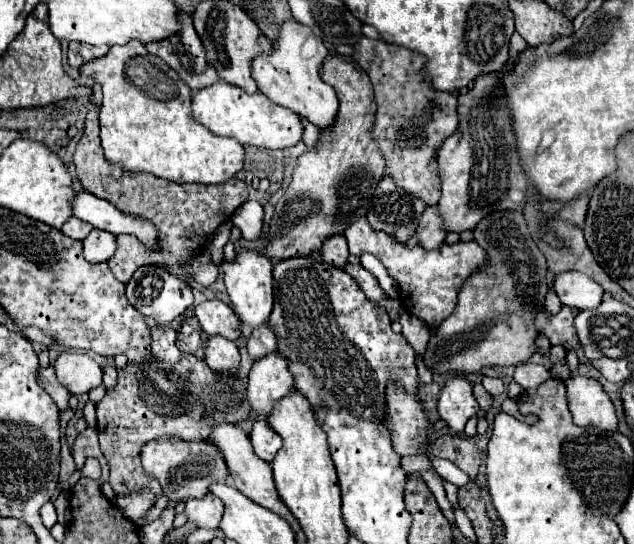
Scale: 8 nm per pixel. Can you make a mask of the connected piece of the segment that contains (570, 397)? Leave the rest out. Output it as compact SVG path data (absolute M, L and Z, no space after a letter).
M581 374L569 376L565 380L567 402L575 424L597 426L603 430L617 430L617 416L613 402L595 378Z

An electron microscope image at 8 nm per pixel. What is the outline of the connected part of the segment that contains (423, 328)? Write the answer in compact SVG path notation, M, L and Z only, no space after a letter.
M403 312L399 322L403 326L403 336L409 340L413 350L417 354L425 354L427 342L429 342L429 328L427 328L427 324L423 320L419 320L417 316L409 314L409 312Z

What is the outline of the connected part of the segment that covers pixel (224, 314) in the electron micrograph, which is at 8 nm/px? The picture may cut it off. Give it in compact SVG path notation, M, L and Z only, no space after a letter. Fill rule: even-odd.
M207 300L195 306L195 316L207 336L219 334L229 340L237 340L241 336L239 316L233 312L231 306L221 300Z

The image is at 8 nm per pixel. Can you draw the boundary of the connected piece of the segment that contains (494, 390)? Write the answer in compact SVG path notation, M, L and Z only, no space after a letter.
M483 378L483 386L485 386L485 390L489 392L489 394L493 394L493 396L499 396L499 394L503 394L505 392L505 382L501 380L501 378Z

